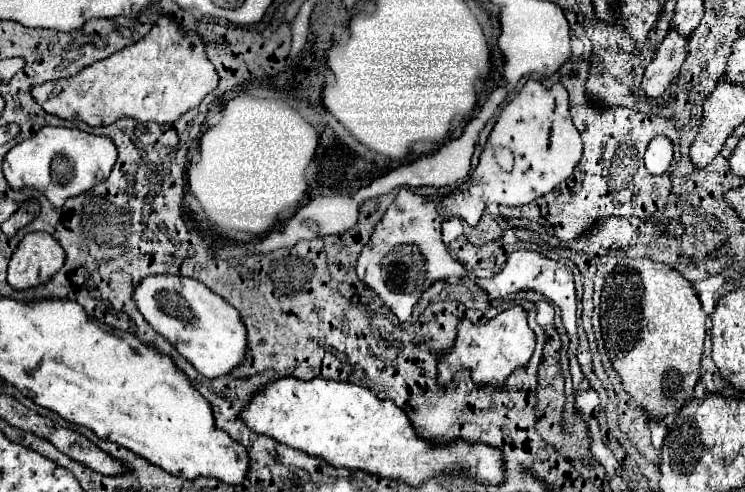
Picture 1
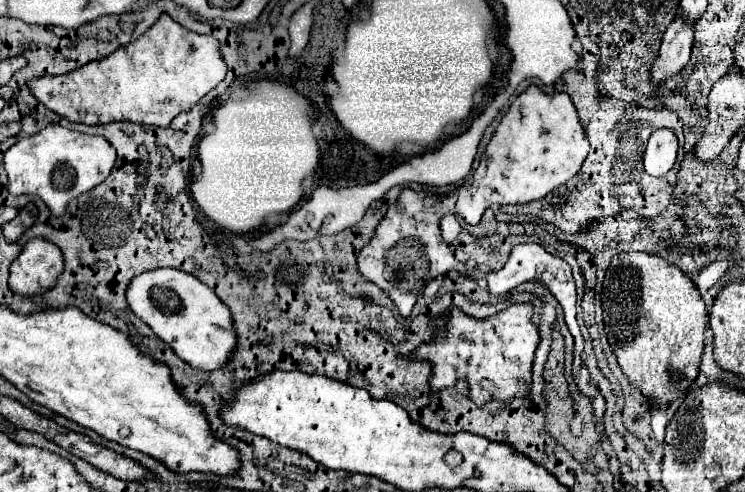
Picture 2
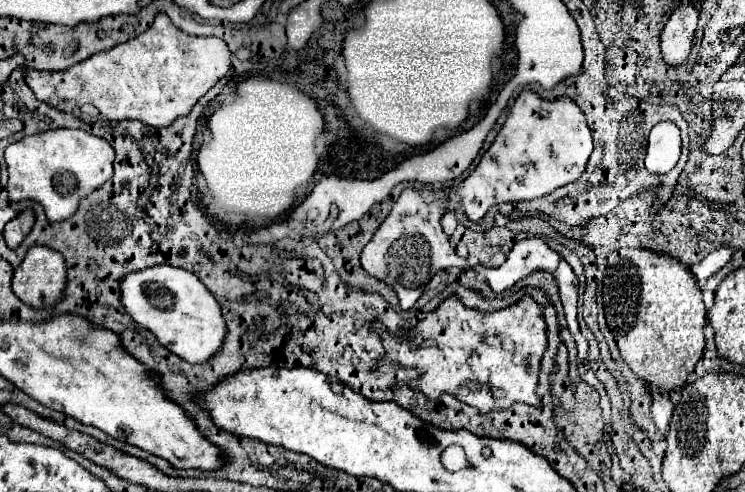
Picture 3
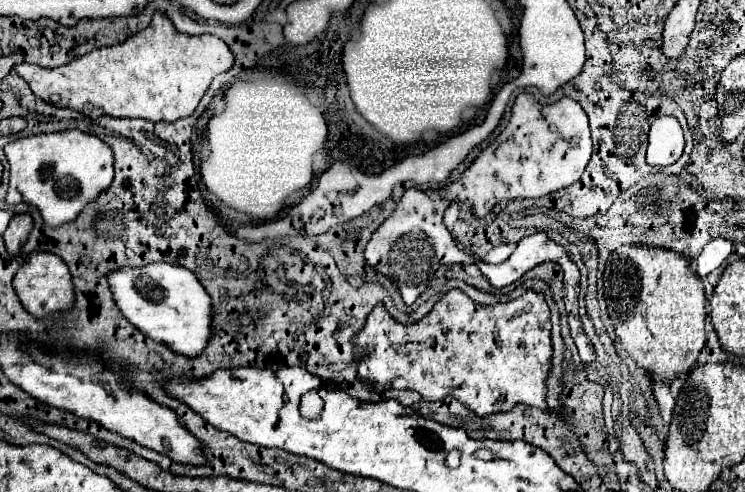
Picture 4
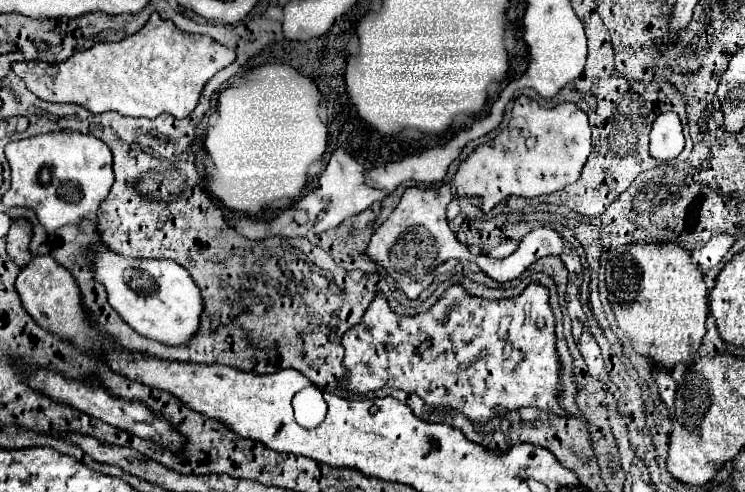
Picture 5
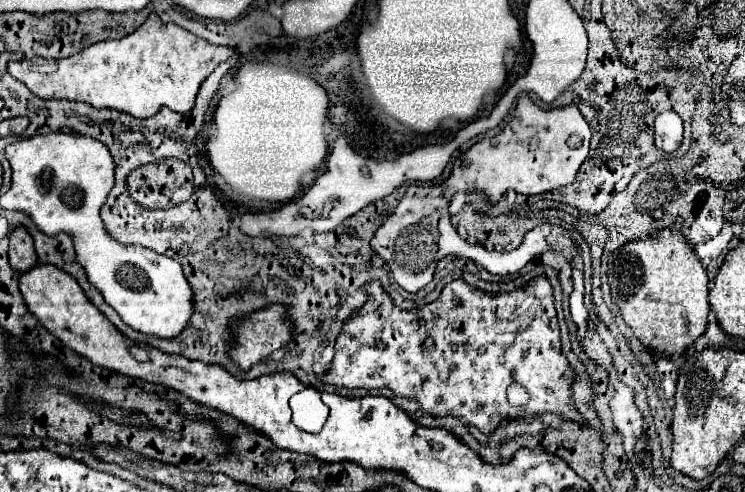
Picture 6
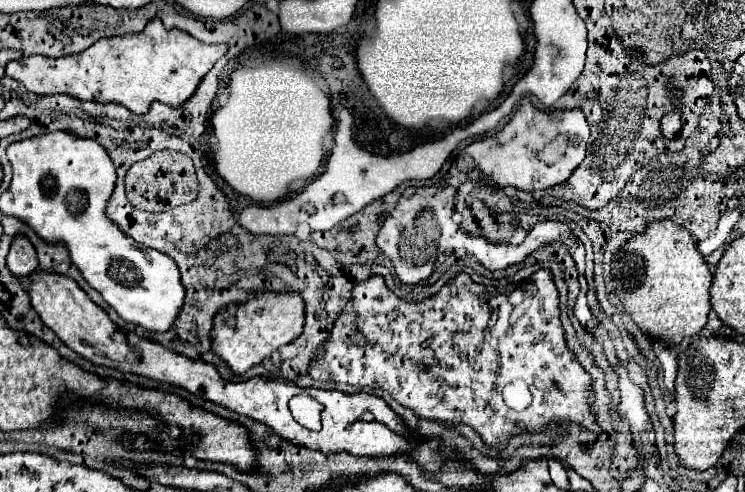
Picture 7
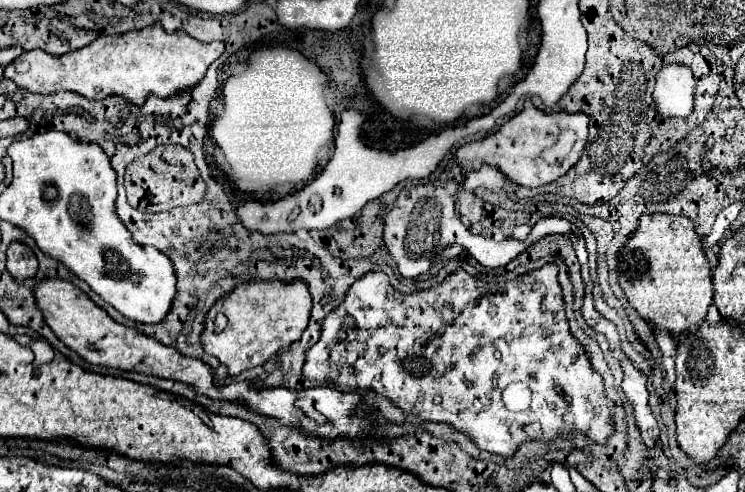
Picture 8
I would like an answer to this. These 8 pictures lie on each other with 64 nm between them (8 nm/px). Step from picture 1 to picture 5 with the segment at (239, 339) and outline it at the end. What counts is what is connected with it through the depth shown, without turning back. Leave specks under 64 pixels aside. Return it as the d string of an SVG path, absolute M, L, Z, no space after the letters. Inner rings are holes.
M104 244L92 250L94 278L106 286L110 306L138 334L168 346L184 346L198 332L200 314L204 310L202 294L190 272L174 260L134 260L124 258Z

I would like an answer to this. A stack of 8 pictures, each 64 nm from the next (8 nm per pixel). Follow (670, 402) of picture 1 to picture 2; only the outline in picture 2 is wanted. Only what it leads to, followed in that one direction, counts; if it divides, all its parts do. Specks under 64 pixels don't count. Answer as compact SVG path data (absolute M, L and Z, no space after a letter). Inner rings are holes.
M644 252L620 254L612 260L612 268L602 282L602 310L604 332L616 354L618 366L630 384L658 408L668 408L674 400L682 398L698 376L698 364L704 350L704 330L708 326L706 306L692 280L680 268L670 266L664 258Z

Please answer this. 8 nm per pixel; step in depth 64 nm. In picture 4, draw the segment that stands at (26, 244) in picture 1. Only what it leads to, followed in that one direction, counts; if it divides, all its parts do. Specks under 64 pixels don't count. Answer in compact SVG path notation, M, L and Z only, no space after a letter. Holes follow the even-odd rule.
M36 250L28 256L28 260L20 266L20 270L14 276L14 290L24 304L24 308L36 316L36 318L46 318L54 312L66 310L74 304L74 292L72 292L72 276L68 272L68 266L64 260L52 252L42 252Z

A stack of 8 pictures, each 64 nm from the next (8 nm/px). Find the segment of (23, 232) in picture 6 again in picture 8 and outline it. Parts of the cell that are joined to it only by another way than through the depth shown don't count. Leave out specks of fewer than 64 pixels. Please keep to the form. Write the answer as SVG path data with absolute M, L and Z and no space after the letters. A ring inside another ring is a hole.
M12 242L8 248L8 260L6 260L6 268L12 274L12 278L16 282L24 282L26 278L32 278L38 270L38 260L34 256L34 252L22 244L22 242Z

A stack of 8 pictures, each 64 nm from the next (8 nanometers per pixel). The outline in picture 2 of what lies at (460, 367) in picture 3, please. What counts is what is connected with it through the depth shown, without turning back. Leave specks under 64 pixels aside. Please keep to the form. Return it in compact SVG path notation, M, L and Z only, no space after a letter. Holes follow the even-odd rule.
M512 304L486 320L470 318L452 308L444 328L438 328L438 340L422 344L412 358L432 362L430 388L434 392L454 386L464 376L470 384L470 398L478 406L484 406L488 400L508 402L516 396L526 396L530 390L532 358L540 342L540 334L530 318L532 304Z

